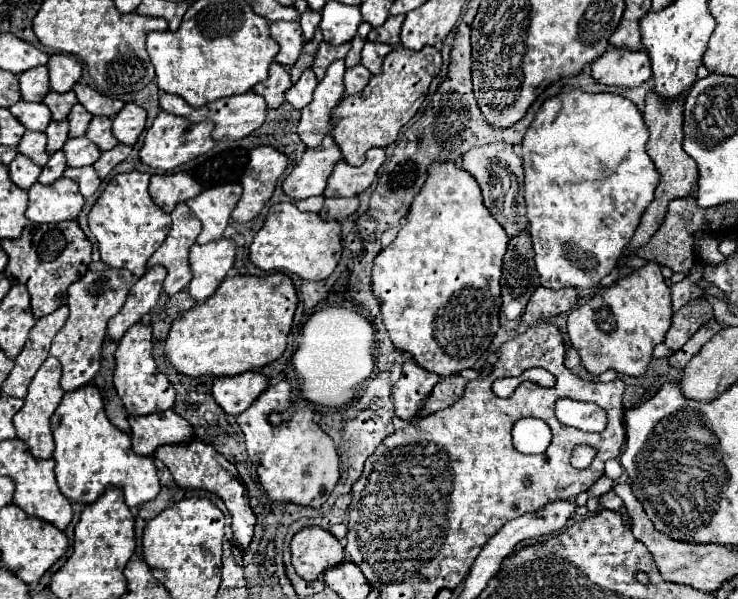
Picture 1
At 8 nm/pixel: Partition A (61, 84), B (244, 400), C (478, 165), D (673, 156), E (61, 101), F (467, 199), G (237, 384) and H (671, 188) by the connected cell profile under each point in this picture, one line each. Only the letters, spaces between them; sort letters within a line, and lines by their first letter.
A
B G
C
D H
E
F

